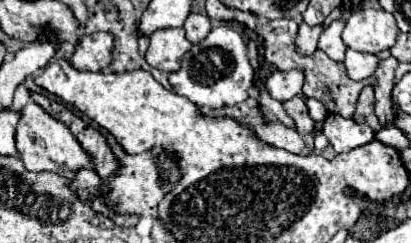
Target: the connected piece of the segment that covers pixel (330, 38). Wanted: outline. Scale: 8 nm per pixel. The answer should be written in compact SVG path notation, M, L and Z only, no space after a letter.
M333 21L319 37L319 49L325 51L333 61L343 61L345 59L345 43L341 41L341 31L343 31L343 21Z

